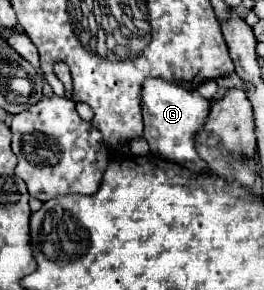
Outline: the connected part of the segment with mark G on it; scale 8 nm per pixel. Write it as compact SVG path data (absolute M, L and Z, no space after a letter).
M147 77L147 81L143 81L141 87L141 109L143 109L143 137L147 139L151 153L167 159L167 161L175 161L183 167L187 167L189 171L207 171L207 163L201 161L201 157L195 153L193 147L193 139L195 133L203 127L203 121L209 113L209 101L201 99L197 91L185 91L183 87L169 83L165 79L155 79L155 77Z

